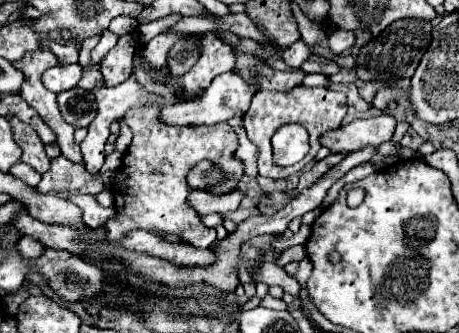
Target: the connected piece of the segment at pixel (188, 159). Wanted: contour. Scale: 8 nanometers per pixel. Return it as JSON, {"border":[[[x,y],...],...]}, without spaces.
{"border":[[[144,106],[129,109],[125,113],[125,123],[133,131],[133,143],[127,149],[121,167],[123,173],[127,173],[127,179],[123,183],[111,185],[117,217],[113,217],[109,225],[105,225],[105,229],[109,231],[109,239],[119,241],[127,231],[145,229],[175,233],[181,237],[181,241],[197,249],[207,249],[217,240],[216,230],[201,223],[197,211],[187,205],[187,195],[191,191],[185,181],[185,173],[189,173],[189,169],[197,161],[209,159],[229,177],[229,181],[217,185],[211,193],[221,195],[233,191],[237,187],[237,181],[245,173],[243,161],[235,157],[239,143],[233,127],[229,127],[229,123],[217,123],[211,127],[169,127],[157,119],[155,107]]]}

